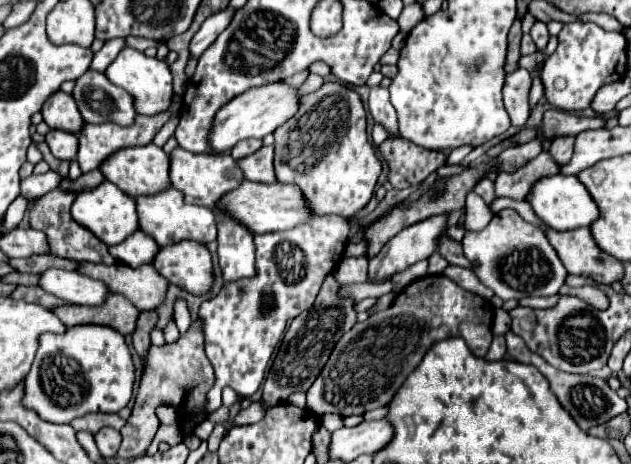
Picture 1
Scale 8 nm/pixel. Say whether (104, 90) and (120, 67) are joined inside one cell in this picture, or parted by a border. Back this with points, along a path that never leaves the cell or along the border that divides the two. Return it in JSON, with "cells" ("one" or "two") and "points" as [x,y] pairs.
{"cells":"two","points":[[104,72],[112,85],[121,87],[132,95],[139,114]]}

